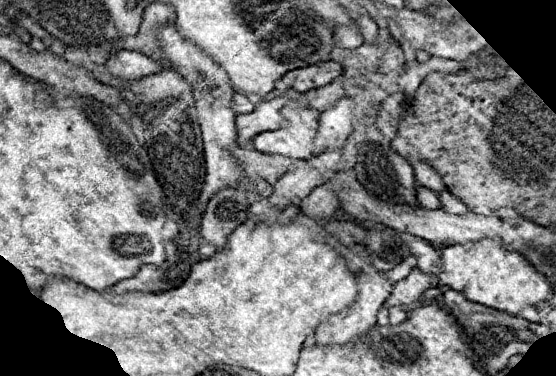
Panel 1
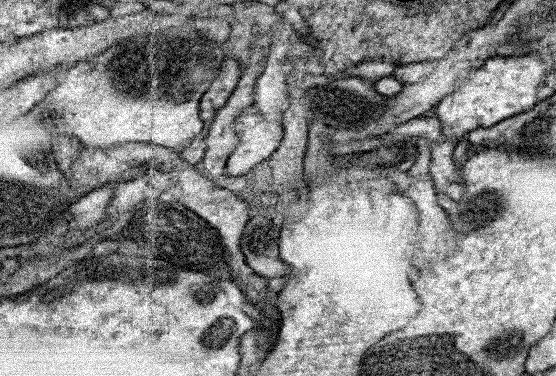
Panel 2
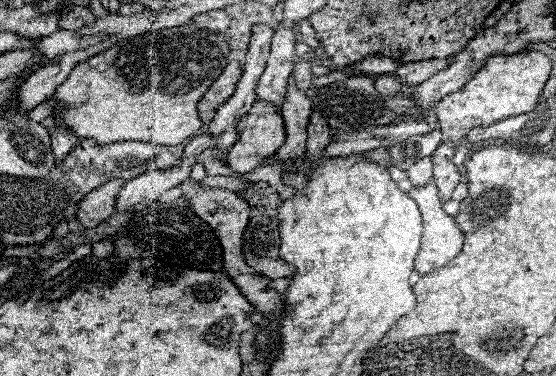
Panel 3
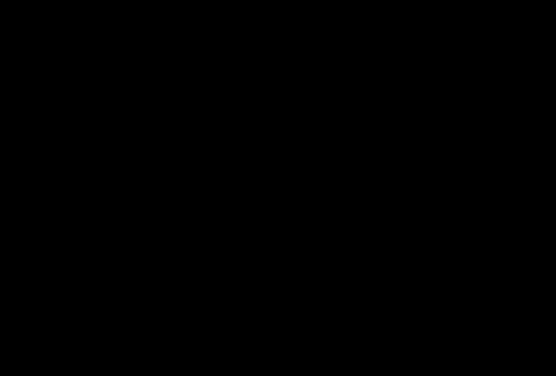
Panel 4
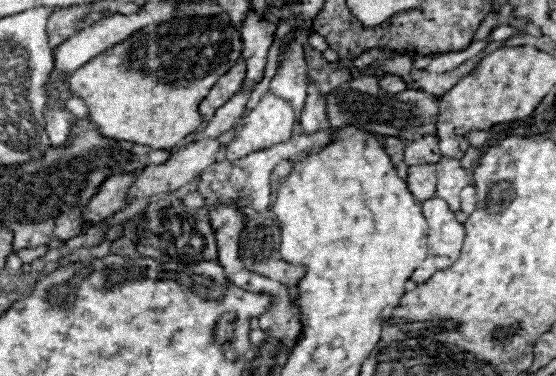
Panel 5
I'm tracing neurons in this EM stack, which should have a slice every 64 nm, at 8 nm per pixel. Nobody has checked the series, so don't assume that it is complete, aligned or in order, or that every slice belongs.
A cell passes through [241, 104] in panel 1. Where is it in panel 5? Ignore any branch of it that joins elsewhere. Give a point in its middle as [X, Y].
[223, 120]

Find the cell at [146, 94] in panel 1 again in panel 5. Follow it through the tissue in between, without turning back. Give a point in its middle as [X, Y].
[187, 165]

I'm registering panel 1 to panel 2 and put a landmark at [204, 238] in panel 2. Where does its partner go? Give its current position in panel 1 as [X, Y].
[191, 169]

